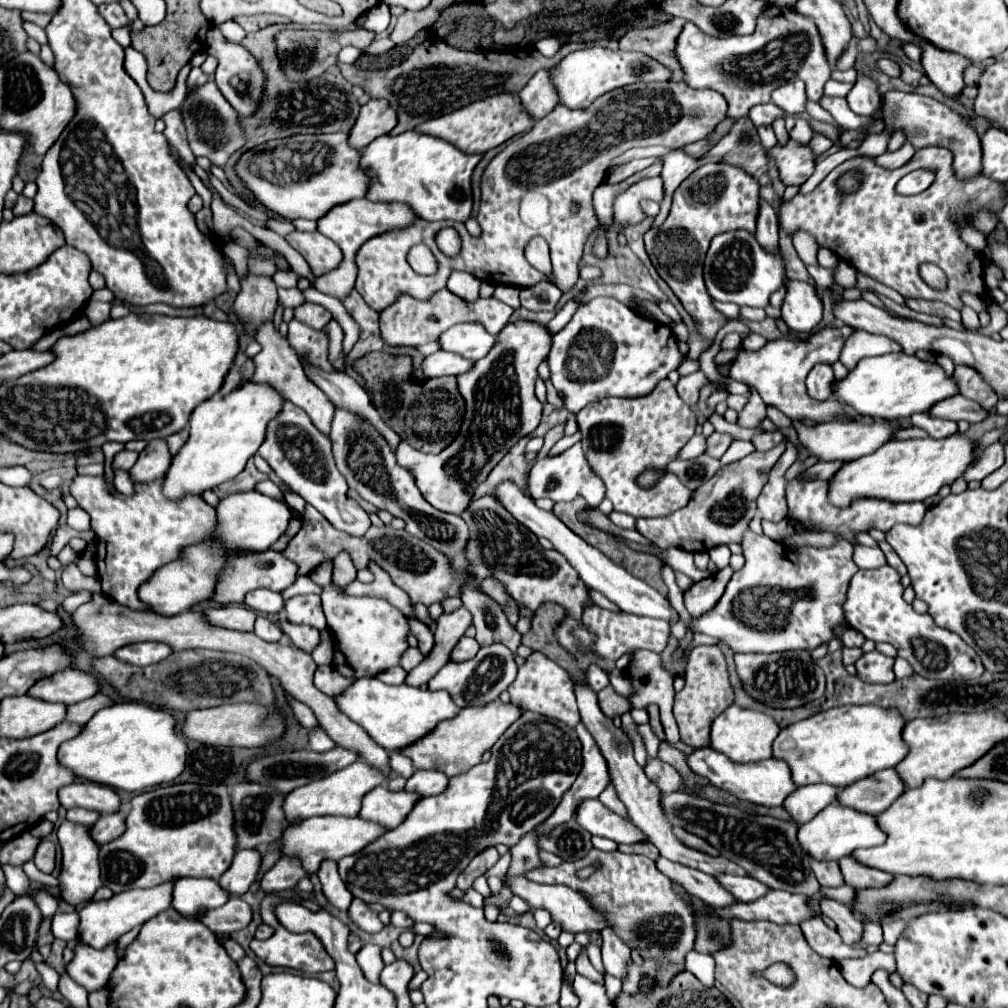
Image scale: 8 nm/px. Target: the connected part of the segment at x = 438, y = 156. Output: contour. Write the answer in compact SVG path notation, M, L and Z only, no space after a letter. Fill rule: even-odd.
M405 131L397 137L393 135L383 135L377 137L371 145L363 149L363 159L361 167L365 167L365 173L373 177L373 187L369 187L369 201L399 201L399 203L409 203L409 207L415 211L417 217L425 221L459 221L465 223L471 217L473 209L473 193L471 193L471 175L481 161L481 153L463 153L455 145L445 143L439 137L425 135L419 131Z

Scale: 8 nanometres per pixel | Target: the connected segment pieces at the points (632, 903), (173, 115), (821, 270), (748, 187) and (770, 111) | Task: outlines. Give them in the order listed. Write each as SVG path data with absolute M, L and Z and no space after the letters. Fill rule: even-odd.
M591 849L585 859L565 861L559 867L541 867L529 871L525 877L535 883L561 883L583 895L593 895L593 905L605 911L607 919L613 923L613 931L617 931L621 939L637 939L639 935L639 953L645 959L665 955L669 961L673 961L671 967L661 967L655 971L655 979L659 985L669 983L681 971L683 957L693 949L697 937L695 909L685 895L677 895L673 891L671 881L665 879L665 875L657 871L657 867L653 867L653 861L649 857L625 855L619 851L603 853ZM593 861L599 861L599 867L593 871L593 875L585 881L577 879L575 871L581 867L591 867Z
M171 111L163 117L165 121L165 131L163 135L167 137L167 141L179 151L181 159L187 163L187 165L195 165L195 155L191 153L189 145L187 145L187 135L185 135L185 125L183 125L183 119L181 119L181 113L179 111Z
M808 265L807 270L818 288L827 289L834 284L834 268Z
M705 163L677 187L665 223L659 229L651 229L645 233L645 247L653 267L657 269L661 279L673 289L673 293L679 297L679 301L691 313L691 317L697 321L699 333L705 339L715 339L717 331L727 323L727 317L713 307L703 283L701 269L705 251L709 249L709 241L719 233L735 229L755 233L757 215L759 215L757 179L753 179L749 173L745 173L741 167L735 165Z
M765 103L765 105L755 105L749 111L749 117L755 127L761 127L761 125L773 125L775 119L787 117L787 113L783 113L783 109L779 109L775 103Z

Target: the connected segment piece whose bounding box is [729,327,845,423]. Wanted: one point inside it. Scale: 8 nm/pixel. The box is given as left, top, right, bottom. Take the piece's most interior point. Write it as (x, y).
(777, 372)

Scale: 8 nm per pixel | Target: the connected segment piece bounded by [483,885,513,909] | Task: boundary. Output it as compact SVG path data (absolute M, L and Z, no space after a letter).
M503 885L503 889L501 889L497 895L491 895L491 897L487 897L487 899L483 901L483 907L487 907L487 905L495 905L495 907L503 909L503 907L507 907L507 903L511 901L511 897L513 897L511 889L509 889L507 885Z

